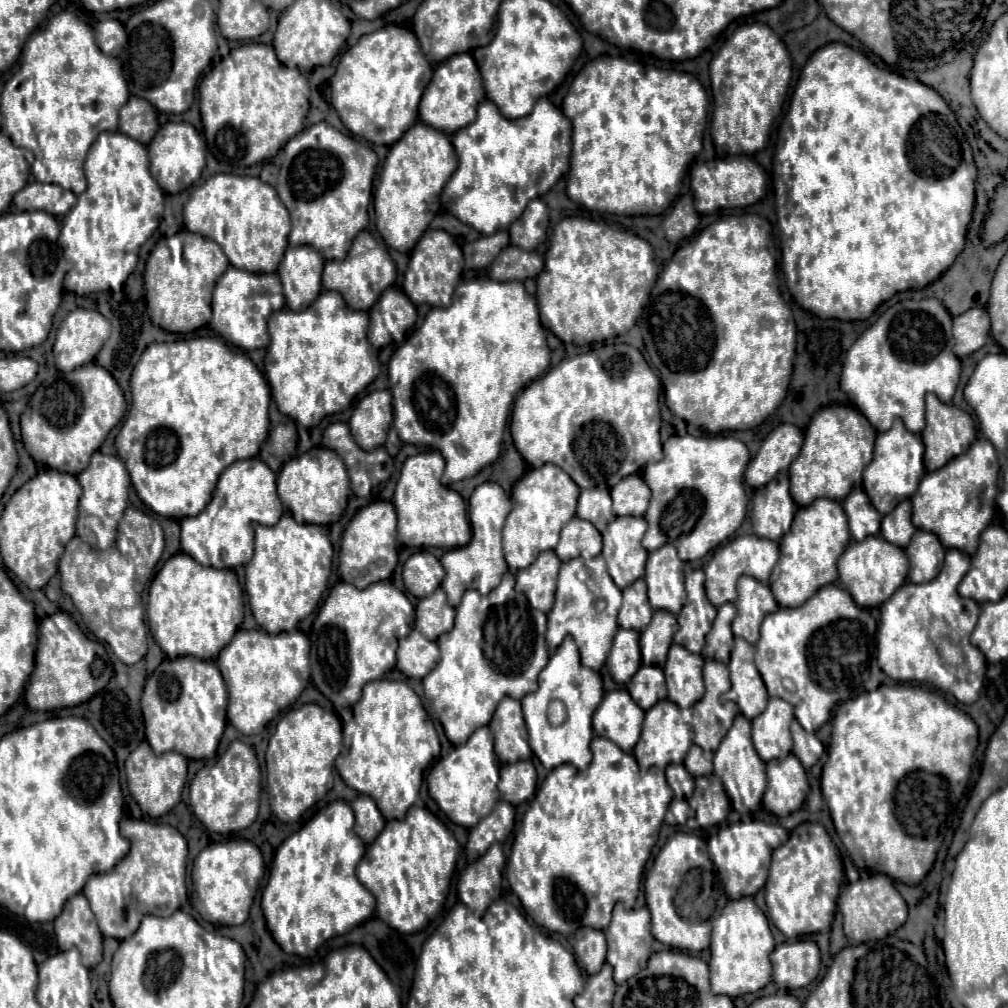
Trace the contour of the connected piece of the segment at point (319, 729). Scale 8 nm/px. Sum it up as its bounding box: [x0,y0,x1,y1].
[266,704,342,822]

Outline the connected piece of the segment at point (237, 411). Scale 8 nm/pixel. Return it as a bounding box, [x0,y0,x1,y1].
[116,338,270,520]

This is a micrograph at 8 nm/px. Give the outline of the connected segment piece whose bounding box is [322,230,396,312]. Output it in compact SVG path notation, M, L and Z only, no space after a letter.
M362 230L354 238L348 256L342 262L336 262L336 260L326 262L324 274L322 274L322 284L326 290L340 292L352 310L362 310L362 312L368 312L370 306L374 306L374 302L378 302L380 294L394 284L394 280L396 280L394 260L386 252L386 248L378 246L374 236L366 230Z

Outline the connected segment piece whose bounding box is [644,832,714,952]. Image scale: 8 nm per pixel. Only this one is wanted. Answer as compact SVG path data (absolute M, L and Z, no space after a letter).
M678 832L672 838L668 838L668 842L660 850L660 854L654 858L654 864L646 872L646 882L644 882L646 904L652 914L652 934L658 942L680 948L680 950L688 950L688 952L700 952L710 946L710 930L712 930L710 928L710 912L702 920L684 920L682 916L678 916L678 912L674 908L676 888L682 884L682 878L686 876L686 872L690 868L700 868L700 866L706 868L706 872L714 872L714 864L708 856L706 842L694 834Z

